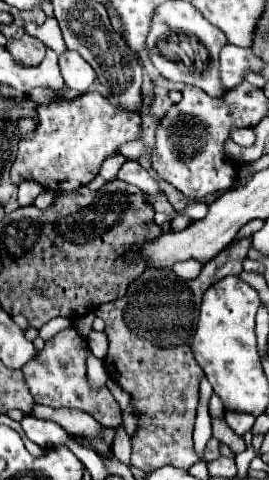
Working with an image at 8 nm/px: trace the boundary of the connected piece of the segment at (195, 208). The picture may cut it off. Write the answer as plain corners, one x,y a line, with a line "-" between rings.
190,202
184,210
186,216
190,216
192,220
198,220
198,218
204,218
208,212
208,204
206,202

